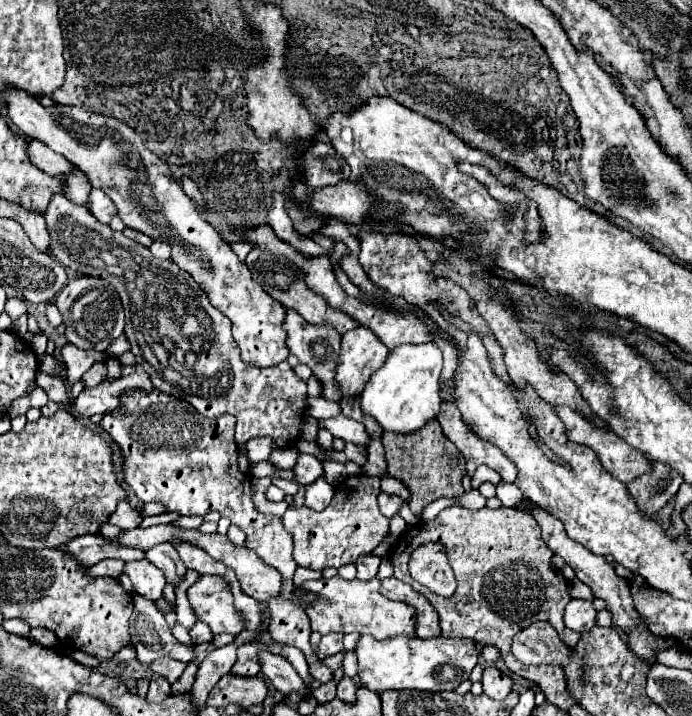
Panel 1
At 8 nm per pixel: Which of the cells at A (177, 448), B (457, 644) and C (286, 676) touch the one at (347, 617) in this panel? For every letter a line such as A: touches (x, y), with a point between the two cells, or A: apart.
A: touches (307, 619)
B: touches (388, 637)
C: apart

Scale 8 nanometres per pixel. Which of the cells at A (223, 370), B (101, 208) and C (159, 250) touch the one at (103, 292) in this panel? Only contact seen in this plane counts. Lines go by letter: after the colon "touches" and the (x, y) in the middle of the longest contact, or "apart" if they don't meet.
A: touches (116, 291)
B: apart
C: apart

